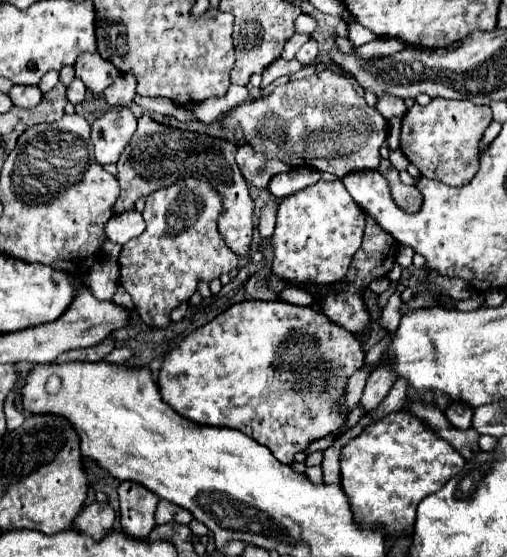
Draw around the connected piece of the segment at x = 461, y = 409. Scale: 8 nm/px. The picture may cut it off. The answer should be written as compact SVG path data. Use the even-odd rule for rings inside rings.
M452 403L444 413L456 429L466 431L472 427L472 407L468 407L464 403Z

